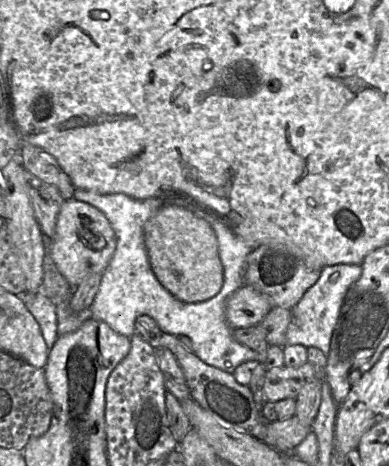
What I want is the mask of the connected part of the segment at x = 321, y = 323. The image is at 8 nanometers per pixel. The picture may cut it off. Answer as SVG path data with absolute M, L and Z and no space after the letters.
M336 264L324 267L316 283L311 286L291 309L284 345L303 345L320 349L326 356L330 351L332 334L337 323L340 308L349 287L361 276L360 264Z

